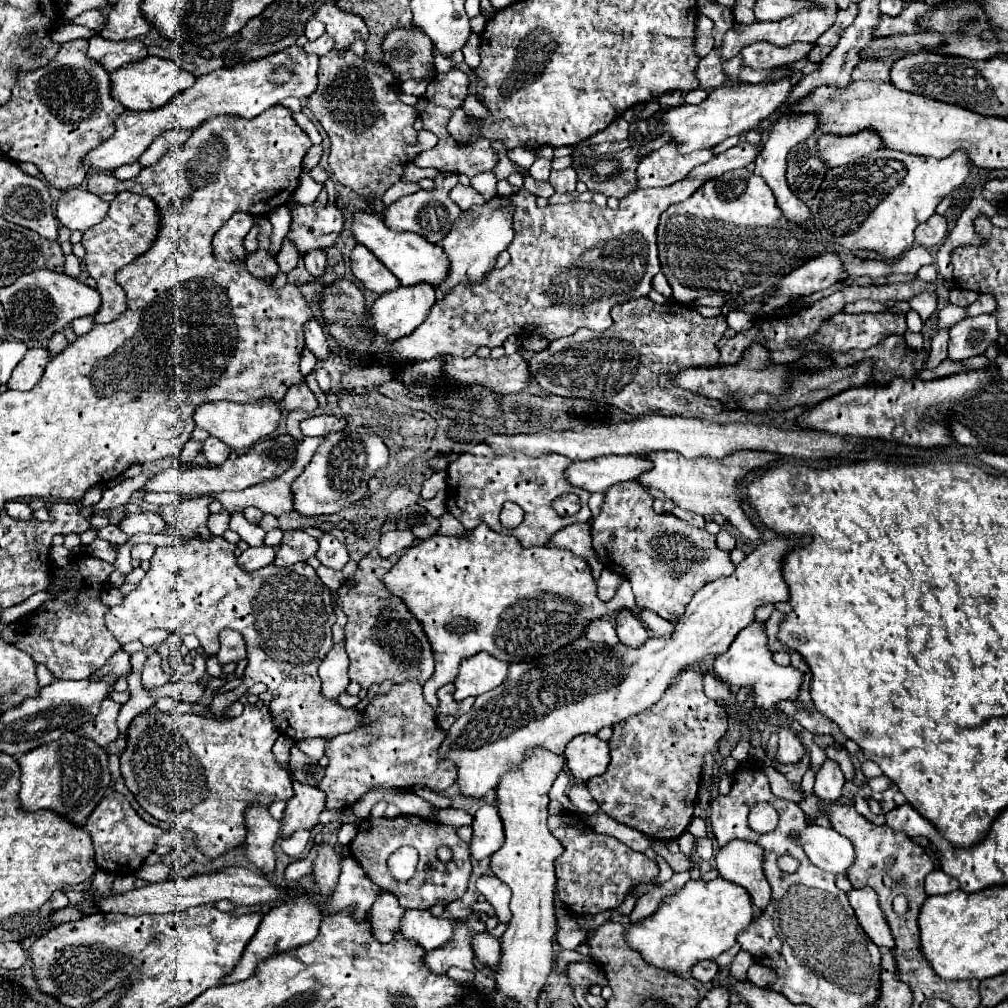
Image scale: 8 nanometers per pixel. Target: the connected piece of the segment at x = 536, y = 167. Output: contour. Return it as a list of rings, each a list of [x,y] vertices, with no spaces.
[[[538,157],[530,167],[530,175],[538,181],[548,181],[550,171],[552,171],[552,159],[546,159],[546,157]]]

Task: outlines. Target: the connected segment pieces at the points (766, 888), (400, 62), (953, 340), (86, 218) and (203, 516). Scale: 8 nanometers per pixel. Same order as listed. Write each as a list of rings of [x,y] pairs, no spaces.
[[[730,841],[726,847],[720,847],[718,855],[716,855],[716,867],[718,873],[738,885],[744,885],[744,889],[750,893],[752,903],[758,911],[764,911],[770,903],[770,885],[764,877],[762,871],[762,849],[758,849],[758,845],[754,843],[746,843],[746,841]]]
[[[394,29],[382,43],[384,63],[398,81],[428,81],[434,73],[434,53],[430,39],[420,29]]]
[[[994,313],[966,317],[950,329],[948,357],[952,361],[962,361],[974,355],[982,355],[986,347],[998,339],[998,335],[1000,329]]]
[[[68,189],[58,199],[56,217],[68,229],[86,231],[98,225],[108,213],[108,203],[84,189]]]
[[[202,495],[202,497],[194,497],[182,503],[172,503],[172,505],[164,505],[160,507],[160,515],[164,517],[164,521],[168,523],[166,533],[174,535],[174,537],[188,537],[188,539],[206,539],[210,537],[210,531],[206,529],[206,521],[208,521],[208,505],[214,499],[210,495]]]

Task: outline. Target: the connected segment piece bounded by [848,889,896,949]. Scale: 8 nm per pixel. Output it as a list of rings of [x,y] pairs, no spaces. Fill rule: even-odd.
[[[852,889],[848,893],[848,901],[854,907],[858,923],[862,925],[866,935],[880,949],[894,949],[894,935],[878,903],[878,893],[874,889]]]

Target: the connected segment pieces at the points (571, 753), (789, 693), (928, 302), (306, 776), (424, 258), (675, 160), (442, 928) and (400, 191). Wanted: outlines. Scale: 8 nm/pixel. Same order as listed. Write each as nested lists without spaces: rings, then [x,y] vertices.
[[[596,735],[574,737],[566,745],[564,757],[566,757],[566,765],[568,765],[570,773],[582,781],[602,775],[608,767],[608,761],[610,761],[608,743],[604,743]]]
[[[750,623],[746,629],[742,629],[742,633],[738,633],[730,649],[716,657],[714,673],[722,683],[730,687],[738,687],[738,689],[750,687],[752,705],[754,709],[760,709],[760,711],[774,707],[782,699],[796,701],[798,689],[802,683],[802,673],[798,673],[798,669],[794,669],[792,665],[782,667],[772,661],[772,653],[766,649],[766,633],[760,623]]]
[[[925,291],[912,298],[909,302],[910,307],[917,311],[923,321],[929,319],[937,307],[937,295]]]
[[[296,743],[290,749],[290,769],[292,769],[292,775],[306,785],[318,785],[318,781],[322,781],[322,775],[324,775],[324,769],[318,765],[318,761],[304,755],[296,747]]]
[[[356,211],[352,221],[352,237],[356,243],[368,247],[398,279],[402,285],[416,285],[416,283],[432,283],[438,287],[438,281],[446,277],[446,253],[418,233],[408,231],[392,231],[378,213],[372,211]]]
[[[670,141],[664,147],[660,147],[658,151],[644,157],[642,163],[638,165],[638,187],[666,187],[666,185],[672,185],[672,183],[684,179],[690,169],[694,169],[696,165],[702,165],[702,163],[706,163],[706,161],[710,161],[714,157],[712,149],[702,149],[702,151],[692,151],[692,153],[682,155],[678,151],[678,147],[680,145]]]
[[[406,911],[398,931],[404,939],[410,939],[418,945],[428,949],[438,949],[452,941],[454,927],[460,923],[460,919],[450,917],[434,917],[430,911]]]
[[[398,181],[398,183],[394,183],[388,191],[386,191],[386,197],[382,197],[382,203],[384,205],[392,205],[394,201],[398,201],[400,197],[404,197],[404,195],[412,195],[412,193],[416,193],[416,191],[420,191],[422,187],[418,185],[418,183],[412,183],[412,181]]]

